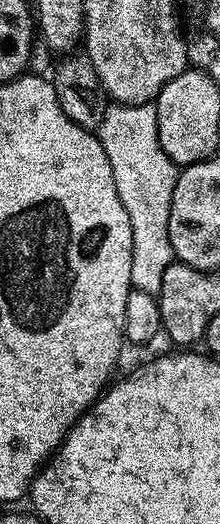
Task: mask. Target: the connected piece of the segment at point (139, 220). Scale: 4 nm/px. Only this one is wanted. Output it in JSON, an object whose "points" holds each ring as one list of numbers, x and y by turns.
{"points":[[108,105,97,127,97,137,101,148,105,148,105,156,109,156,109,164,113,168,113,180,117,184,117,196,121,196,121,204,125,204,125,212,129,212,129,224,133,228,131,285,134,289,146,294,158,295,161,288,161,276,165,276,165,268,169,268,175,258,173,248,169,244,169,208,173,200,177,167,169,160,169,156,165,156,159,143,157,112,154,105]]}

